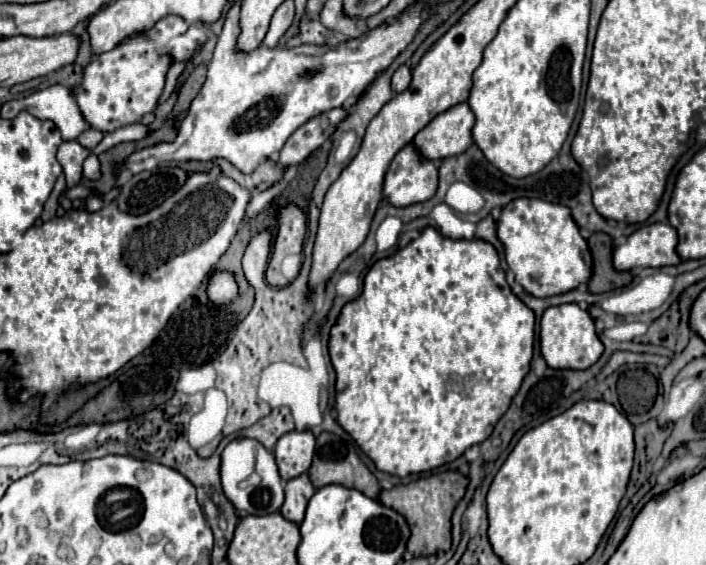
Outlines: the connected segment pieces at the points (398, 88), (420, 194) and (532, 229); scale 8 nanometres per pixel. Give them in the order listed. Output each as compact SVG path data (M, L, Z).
M401 65L391 77L391 87L393 87L395 93L401 93L409 87L409 81L411 81L411 71L409 71L407 65Z
M409 143L391 161L385 175L383 195L395 207L423 203L435 195L437 181L439 173L435 161L421 157L417 147Z
M515 199L509 205L503 207L501 217L497 219L497 237L505 247L505 261L509 269L515 273L515 281L531 295L547 297L547 295L559 295L575 289L581 283L587 283L591 277L591 253L587 247L587 241L581 237L569 209L565 205L553 205L543 199Z

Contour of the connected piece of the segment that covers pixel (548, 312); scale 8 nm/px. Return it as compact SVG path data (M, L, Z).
M575 303L545 309L539 329L541 355L553 369L589 369L603 353L603 343L597 337L595 323L587 311Z

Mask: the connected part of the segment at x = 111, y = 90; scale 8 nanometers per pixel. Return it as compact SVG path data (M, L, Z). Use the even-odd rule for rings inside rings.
M165 17L151 31L141 33L137 37L129 37L117 49L99 55L85 67L83 81L77 85L75 95L77 103L83 111L83 117L89 121L93 129L99 131L115 131L119 127L137 123L145 113L155 109L155 103L163 91L165 75L169 71L169 57L159 55L159 47L163 47L173 37L185 33L187 25L181 17Z

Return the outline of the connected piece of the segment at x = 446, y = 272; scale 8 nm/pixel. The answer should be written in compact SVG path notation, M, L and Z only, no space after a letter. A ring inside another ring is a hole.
M425 227L417 239L413 239L407 247L397 249L395 255L389 255L385 259L379 259L365 275L363 279L363 291L357 299L345 303L341 309L335 325L331 327L329 335L329 355L333 369L337 373L335 379L335 409L337 409L337 423L355 439L355 443L361 447L361 451L371 457L375 467L379 471L405 477L411 473L423 473L429 469L435 469L439 465L445 465L457 457L463 455L465 449L469 449L475 443L485 441L491 433L495 423L503 417L507 411L513 395L519 391L523 377L529 373L529 361L533 353L533 337L535 337L535 315L533 311L517 299L507 281L505 271L501 269L501 259L495 251L495 247L481 239L447 239L437 229Z

